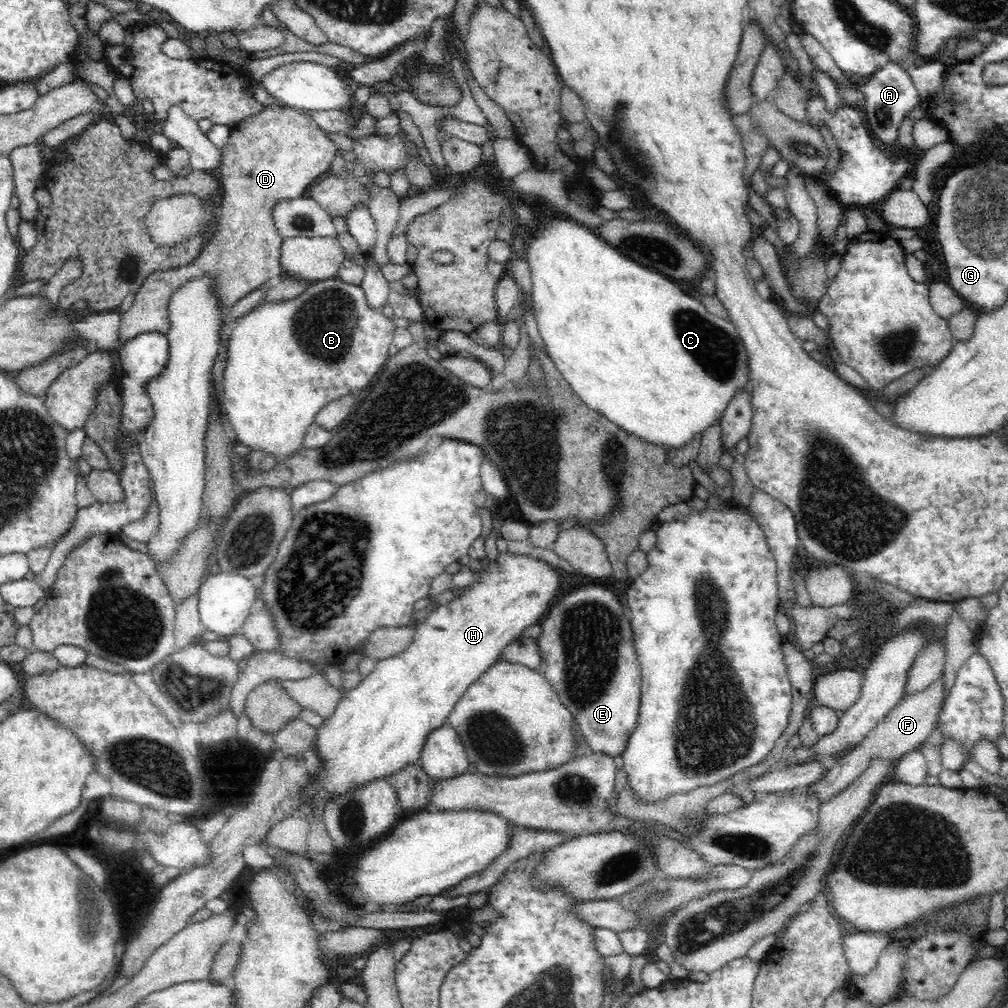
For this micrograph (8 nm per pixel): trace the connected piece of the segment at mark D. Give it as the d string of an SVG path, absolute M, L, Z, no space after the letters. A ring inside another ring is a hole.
M276 103L264 107L254 116L244 117L231 127L228 144L220 149L221 163L218 168L220 180L223 181L224 200L218 209L218 228L216 234L208 244L204 245L196 260L188 266L181 266L176 270L158 269L145 277L144 284L135 295L130 310L121 316L118 330L121 348L140 332L156 331L168 335L169 320L166 302L170 298L172 289L178 288L184 281L201 275L204 271L216 273L221 302L225 310L230 309L238 300L247 296L252 290L260 288L281 275L282 244L284 238L280 235L274 221L274 206L279 200L292 200L306 195L308 188L324 174L330 172L332 160L336 158L337 146L326 136L316 121L308 113L285 109Z

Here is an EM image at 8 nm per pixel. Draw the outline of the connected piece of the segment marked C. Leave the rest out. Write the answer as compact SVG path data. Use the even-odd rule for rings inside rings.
M562 218L546 220L544 224L540 224L532 232L532 238L528 242L526 262L532 270L532 305L530 307L534 306L538 330L548 346L549 359L553 361L568 384L575 389L575 393L583 400L584 404L590 405L596 412L602 412L608 421L620 426L620 429L627 430L628 433L632 433L636 437L652 441L664 450L670 450L670 448L678 450L682 444L686 446L694 436L706 433L706 430L711 428L713 423L721 421L722 414L728 408L732 396L736 396L738 390L746 388L749 359L735 326L727 320L710 314L702 303L692 299L685 290L676 286L674 279L640 266L631 258L606 244L602 238L596 238L596 234L590 228L584 228L574 220L562 220Z

